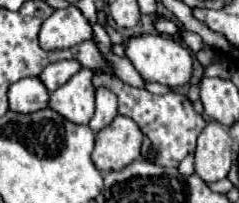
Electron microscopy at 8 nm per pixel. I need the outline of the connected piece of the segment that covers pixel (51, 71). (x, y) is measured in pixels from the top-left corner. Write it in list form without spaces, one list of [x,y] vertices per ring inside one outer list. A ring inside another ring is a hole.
[[[61,60],[61,62],[53,62],[49,64],[39,78],[43,80],[43,84],[47,86],[49,92],[55,92],[59,86],[63,86],[73,74],[77,74],[81,70],[81,64],[77,64],[77,60]]]

